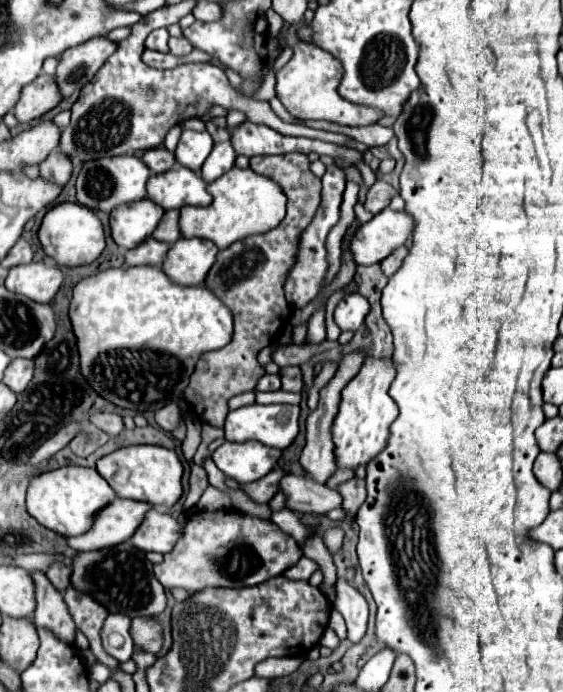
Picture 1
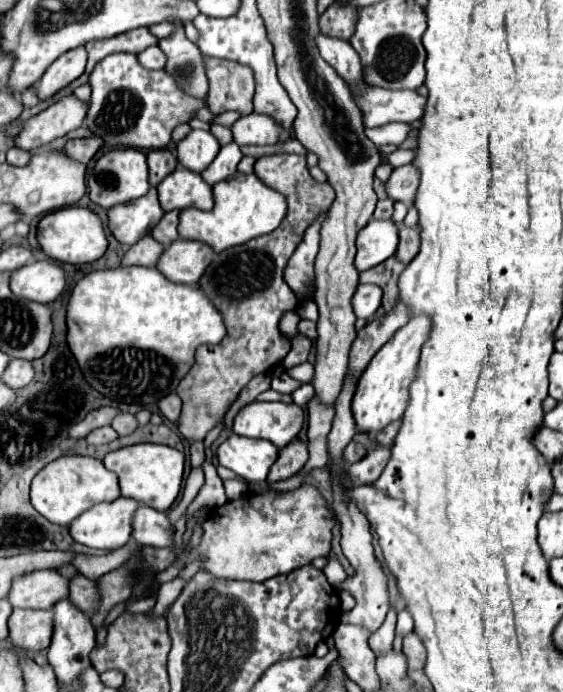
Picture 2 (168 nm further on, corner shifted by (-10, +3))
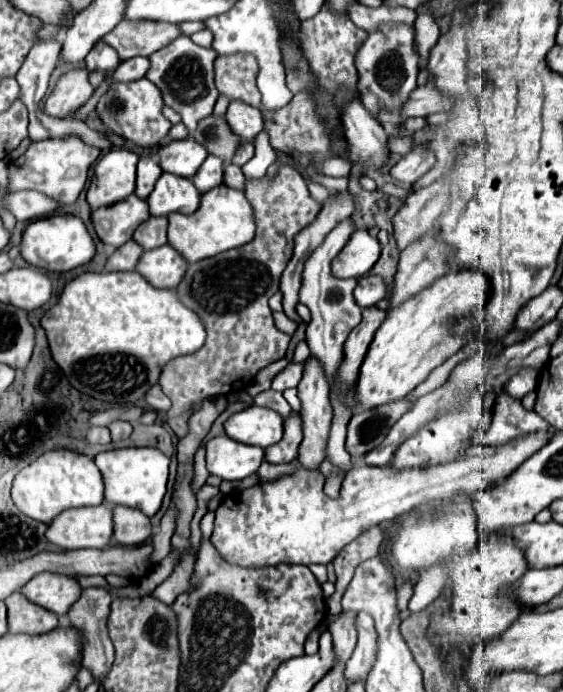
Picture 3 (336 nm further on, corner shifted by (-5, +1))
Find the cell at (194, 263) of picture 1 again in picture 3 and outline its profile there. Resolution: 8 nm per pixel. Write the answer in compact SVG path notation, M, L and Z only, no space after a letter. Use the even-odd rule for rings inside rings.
M169 243L151 251L145 251L139 259L137 271L153 285L161 289L175 289L179 281L183 279L183 273L187 271L189 263L185 257L175 251Z

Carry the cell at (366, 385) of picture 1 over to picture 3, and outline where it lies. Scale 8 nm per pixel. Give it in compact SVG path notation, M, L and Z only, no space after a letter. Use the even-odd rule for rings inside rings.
M459 271L439 277L431 287L411 297L399 309L393 309L383 325L377 329L373 343L361 365L355 387L355 411L367 411L391 401L403 399L447 357L457 353L463 345L461 337L451 335L455 317L471 315L487 301L489 283L481 271Z

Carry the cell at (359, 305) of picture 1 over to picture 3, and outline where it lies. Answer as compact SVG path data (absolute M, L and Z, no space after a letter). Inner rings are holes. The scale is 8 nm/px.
M367 275L357 281L357 287L353 291L355 301L359 307L373 307L377 301L385 297L385 283L381 277Z

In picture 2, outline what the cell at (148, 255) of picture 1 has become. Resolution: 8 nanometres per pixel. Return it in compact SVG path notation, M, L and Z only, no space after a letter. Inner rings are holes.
M146 235L144 239L140 239L138 243L134 243L128 251L126 251L126 255L122 257L122 267L126 267L126 265L144 265L144 267L154 267L156 265L156 261L158 261L158 257L162 255L162 251L164 251L164 247L158 243L158 241L154 241L150 235Z

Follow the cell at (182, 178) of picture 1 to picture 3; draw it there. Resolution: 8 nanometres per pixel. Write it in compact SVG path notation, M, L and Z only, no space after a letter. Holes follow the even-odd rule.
M163 173L147 197L151 215L169 213L195 213L201 205L201 193L191 179L173 173Z

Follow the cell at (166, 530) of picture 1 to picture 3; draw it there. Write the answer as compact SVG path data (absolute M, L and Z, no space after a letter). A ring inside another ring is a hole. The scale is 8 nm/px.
M115 505L113 507L113 539L123 545L143 545L151 537L151 521L139 509Z

